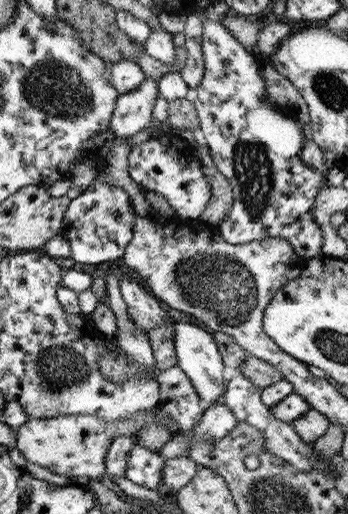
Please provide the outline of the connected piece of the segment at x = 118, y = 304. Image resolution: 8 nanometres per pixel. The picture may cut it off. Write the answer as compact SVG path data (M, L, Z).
M113 274L105 275L105 280L108 296L106 303L111 307L116 318L116 332L113 336L121 346L121 350L125 354L129 354L129 357L133 358L135 362L147 367L153 366L155 360L153 360L147 335L136 330L132 320L128 317L125 303L119 293L118 280Z

